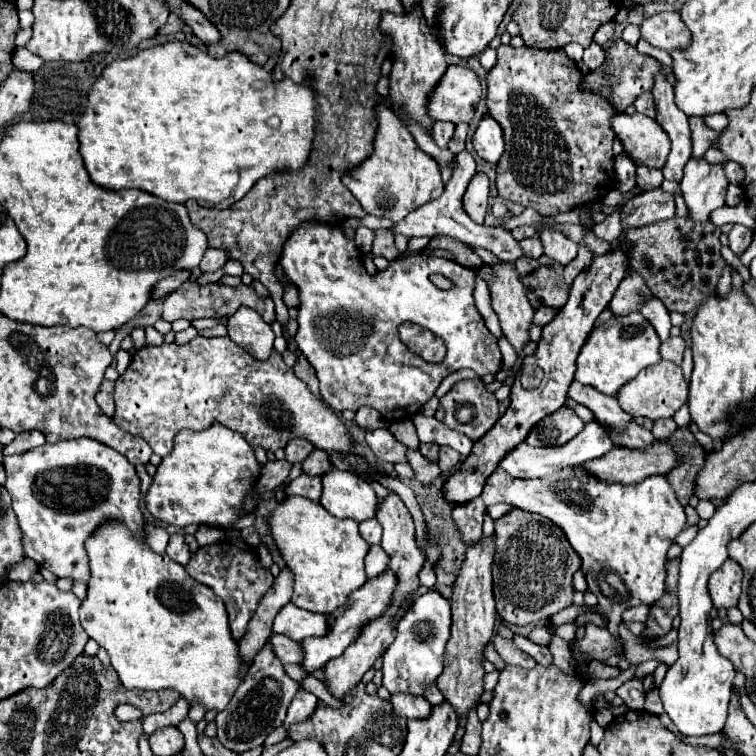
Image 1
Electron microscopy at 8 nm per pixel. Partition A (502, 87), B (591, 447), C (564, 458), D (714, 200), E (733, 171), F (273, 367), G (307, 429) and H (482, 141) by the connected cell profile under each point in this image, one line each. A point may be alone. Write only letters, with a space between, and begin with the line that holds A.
A
B C
D
E
F G
H

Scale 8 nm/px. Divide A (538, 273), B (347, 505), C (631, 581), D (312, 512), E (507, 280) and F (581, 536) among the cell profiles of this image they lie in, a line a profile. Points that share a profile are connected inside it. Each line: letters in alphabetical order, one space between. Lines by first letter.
A
B
C F
D
E

